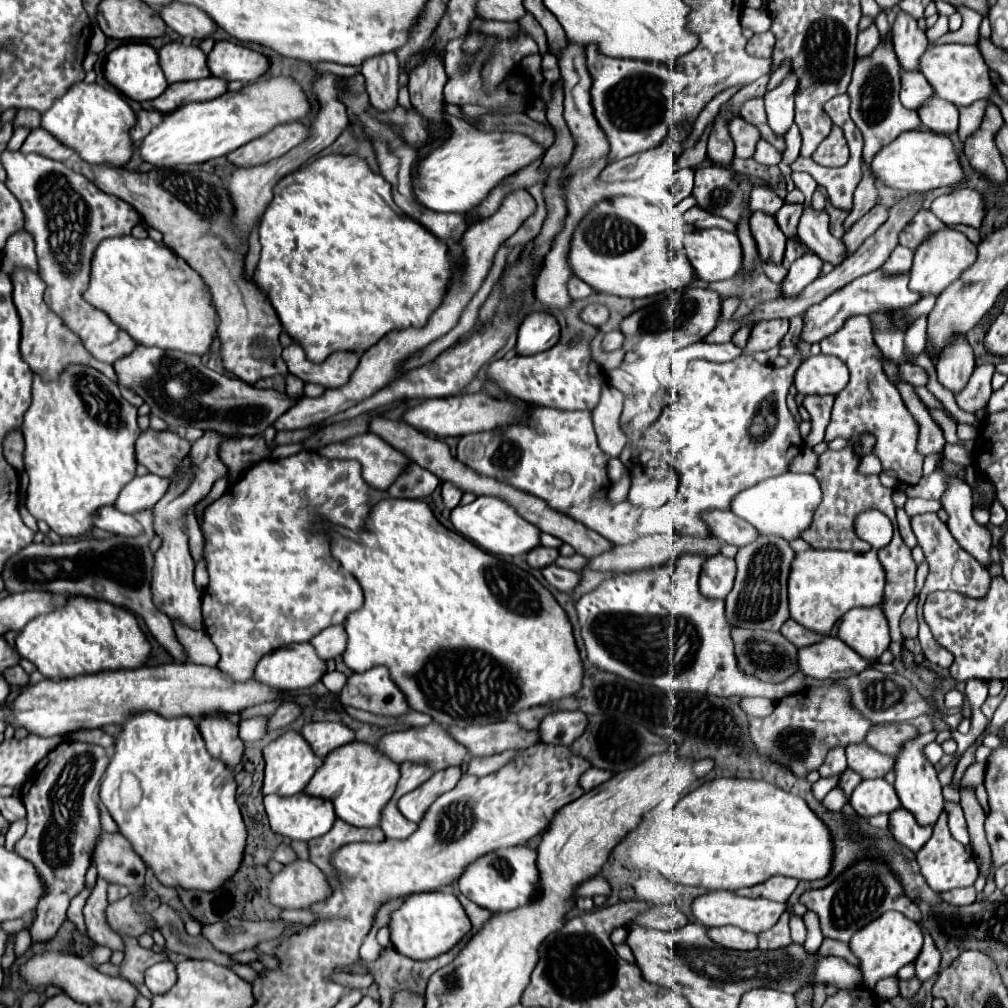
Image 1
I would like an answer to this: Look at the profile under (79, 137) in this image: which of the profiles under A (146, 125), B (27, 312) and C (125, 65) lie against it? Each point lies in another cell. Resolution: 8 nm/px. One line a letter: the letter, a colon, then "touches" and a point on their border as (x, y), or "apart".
A: touches (131, 128)
B: apart
C: touches (118, 90)

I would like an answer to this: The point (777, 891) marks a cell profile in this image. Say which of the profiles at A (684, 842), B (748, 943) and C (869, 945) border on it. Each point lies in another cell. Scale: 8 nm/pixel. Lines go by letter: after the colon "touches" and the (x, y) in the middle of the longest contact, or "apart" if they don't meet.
A: touches (768, 879)
B: apart
C: apart

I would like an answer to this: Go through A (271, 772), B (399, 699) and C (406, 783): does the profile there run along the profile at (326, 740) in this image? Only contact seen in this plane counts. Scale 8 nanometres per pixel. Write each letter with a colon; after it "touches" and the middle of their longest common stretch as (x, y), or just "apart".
A: touches (311, 746)
B: apart
C: apart

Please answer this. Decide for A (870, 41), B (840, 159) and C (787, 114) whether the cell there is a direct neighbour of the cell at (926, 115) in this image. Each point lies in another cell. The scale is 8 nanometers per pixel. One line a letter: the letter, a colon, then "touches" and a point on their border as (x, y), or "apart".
A: apart
B: apart
C: apart

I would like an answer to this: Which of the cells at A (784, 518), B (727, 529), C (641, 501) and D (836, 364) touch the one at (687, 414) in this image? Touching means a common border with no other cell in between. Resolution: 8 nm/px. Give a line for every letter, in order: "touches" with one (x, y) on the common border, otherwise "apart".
A: touches (754, 485)
B: touches (705, 520)
C: touches (677, 474)
D: touches (795, 372)

